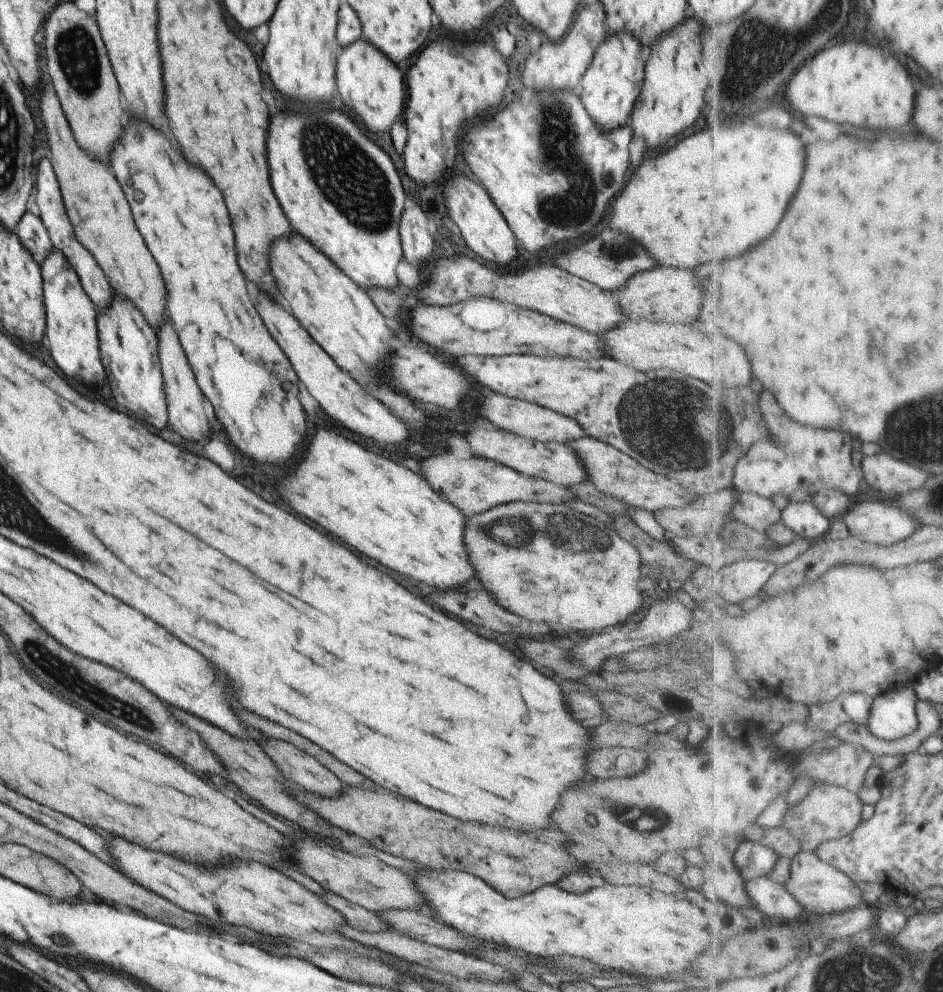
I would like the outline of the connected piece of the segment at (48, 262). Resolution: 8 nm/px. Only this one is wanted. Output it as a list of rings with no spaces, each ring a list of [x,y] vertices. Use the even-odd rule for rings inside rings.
[[[49,250],[39,264],[42,278],[42,301],[45,313],[49,354],[63,376],[71,380],[81,380],[87,386],[93,386],[97,380],[103,380],[103,366],[101,366],[98,338],[96,331],[96,309],[89,296],[83,292],[78,276],[65,256],[59,250]]]

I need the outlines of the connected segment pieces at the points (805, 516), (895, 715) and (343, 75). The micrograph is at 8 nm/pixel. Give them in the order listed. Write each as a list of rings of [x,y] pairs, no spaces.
[[[813,501],[790,502],[781,510],[781,522],[793,529],[802,539],[813,542],[825,538],[831,530],[831,522]]]
[[[904,685],[875,697],[867,726],[874,739],[895,740],[913,734],[919,728],[917,691]]]
[[[362,36],[345,48],[339,47],[335,60],[335,84],[337,94],[356,120],[355,124],[363,124],[373,132],[388,132],[403,112],[403,82],[397,66],[391,64],[385,54],[365,42]]]

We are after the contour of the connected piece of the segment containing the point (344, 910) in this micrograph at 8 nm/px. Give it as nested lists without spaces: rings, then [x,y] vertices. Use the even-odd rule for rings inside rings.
[[[326,891],[317,898],[321,902],[328,904],[329,908],[333,908],[335,912],[341,914],[344,922],[355,930],[367,932],[389,931],[389,924],[385,924],[375,912],[367,910],[358,904],[353,904],[341,898],[341,896]]]

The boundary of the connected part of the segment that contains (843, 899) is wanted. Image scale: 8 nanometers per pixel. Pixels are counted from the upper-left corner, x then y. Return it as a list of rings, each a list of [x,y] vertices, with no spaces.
[[[804,849],[791,859],[789,879],[785,882],[786,889],[795,895],[803,910],[804,916],[821,916],[832,912],[843,912],[852,908],[857,908],[863,900],[863,893],[858,883],[847,878],[846,874],[823,862],[815,851]]]

